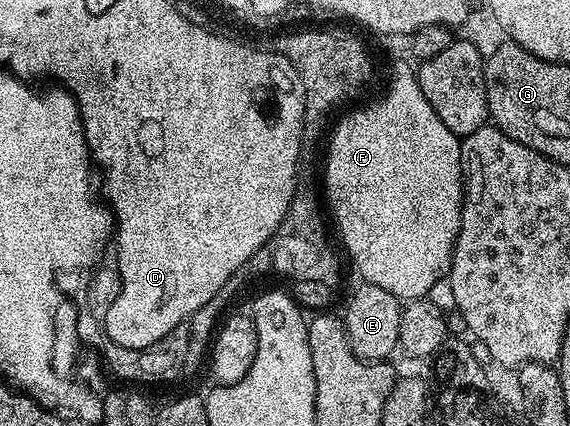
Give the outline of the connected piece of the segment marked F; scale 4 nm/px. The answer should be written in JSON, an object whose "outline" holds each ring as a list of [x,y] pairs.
{"outline":[[[406,63],[393,64],[389,75],[391,84],[390,95],[378,103],[377,106],[368,108],[353,108],[334,127],[330,135],[330,148],[326,151],[326,191],[324,187],[324,199],[328,204],[328,211],[334,214],[334,223],[342,234],[342,243],[350,254],[356,270],[362,274],[361,278],[372,285],[380,285],[380,289],[388,289],[398,299],[411,301],[427,298],[429,292],[438,282],[445,280],[450,273],[450,262],[454,252],[454,242],[460,233],[460,221],[462,220],[462,139],[436,117],[436,109],[428,105],[428,97],[418,84],[415,68]]]}

